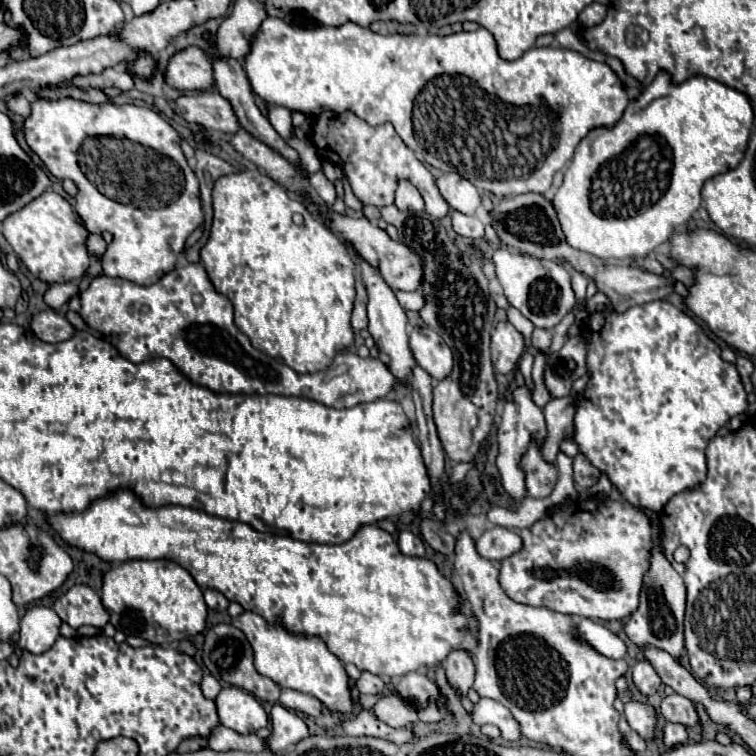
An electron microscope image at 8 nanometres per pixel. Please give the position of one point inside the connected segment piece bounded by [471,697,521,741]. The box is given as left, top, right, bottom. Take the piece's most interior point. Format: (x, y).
(485, 710)

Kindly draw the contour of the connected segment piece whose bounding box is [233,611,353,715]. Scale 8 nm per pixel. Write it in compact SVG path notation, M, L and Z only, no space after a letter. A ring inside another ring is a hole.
M245 611L233 619L233 625L245 633L253 651L255 651L255 667L265 677L273 679L283 689L295 689L307 695L317 697L327 709L349 715L353 707L353 699L347 687L347 673L341 661L327 649L327 645L319 637L295 637L283 627L271 627L261 615L253 611Z

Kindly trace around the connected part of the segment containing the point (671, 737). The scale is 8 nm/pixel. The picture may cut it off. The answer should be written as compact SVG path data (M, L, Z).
M667 721L665 727L663 727L663 743L665 743L667 749L673 749L677 745L687 743L687 729L685 729L685 725Z

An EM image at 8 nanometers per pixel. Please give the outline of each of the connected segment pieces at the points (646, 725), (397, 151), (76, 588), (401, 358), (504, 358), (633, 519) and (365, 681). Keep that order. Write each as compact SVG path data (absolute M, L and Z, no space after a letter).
M638 701L625 703L625 717L631 729L635 729L643 739L653 737L653 729L657 723L656 713L653 707Z
M345 111L341 115L335 115L329 119L327 131L313 131L313 145L317 147L317 151L323 159L329 159L329 161L341 165L343 173L347 175L347 179L351 183L355 197L361 203L377 205L377 207L391 205L397 181L409 179L419 189L419 193L425 201L425 211L435 219L447 217L449 205L441 197L433 175L415 157L415 153L401 141L401 137L397 135L397 131L391 123L371 127L363 119L353 115L351 111Z
M73 585L65 595L55 599L53 609L61 621L69 623L73 629L81 625L93 625L101 629L109 621L99 593L89 585Z
M357 257L361 269L363 269L363 283L369 293L369 303L367 303L367 313L369 313L369 333L375 339L375 345L379 349L379 359L387 365L387 369L395 375L397 381L405 383L409 381L409 375L413 373L417 361L413 359L411 347L409 347L409 335L407 335L407 317L403 307L399 305L395 293L387 287L387 283L381 279L377 269L373 269L369 263L361 261Z
M507 321L497 323L491 335L491 357L495 371L499 373L513 371L523 351L525 351L523 335Z
M581 499L579 507L569 505L555 511L533 527L521 529L523 549L501 561L499 583L503 591L517 603L531 607L547 607L557 613L579 615L593 621L623 619L637 609L641 577L649 569L651 555L651 521L627 501Z
M361 671L361 677L355 681L355 685L361 693L379 693L385 689L385 681L379 675L367 671Z

